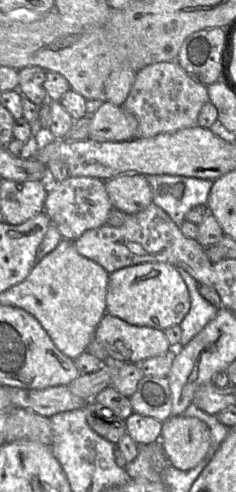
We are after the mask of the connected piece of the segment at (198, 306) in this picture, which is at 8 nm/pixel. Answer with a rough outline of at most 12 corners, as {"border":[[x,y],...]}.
{"border":[[177,269],[191,299],[180,323],[179,347],[188,344],[216,316],[218,309],[200,294],[200,284]]}

